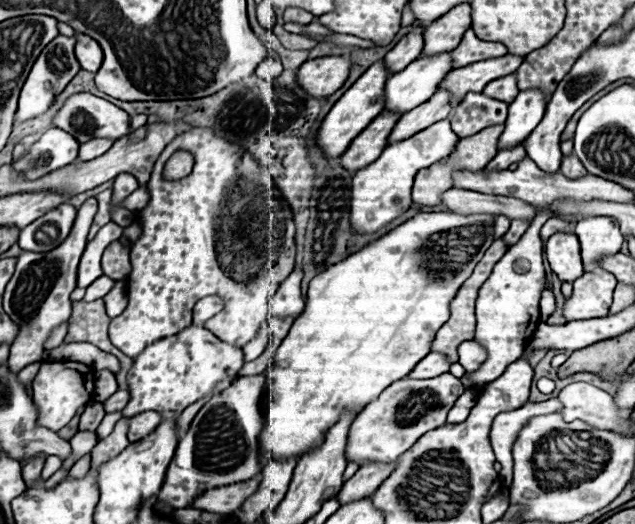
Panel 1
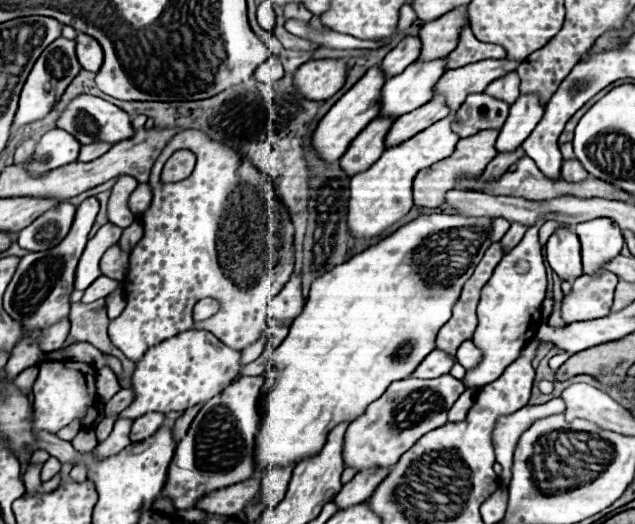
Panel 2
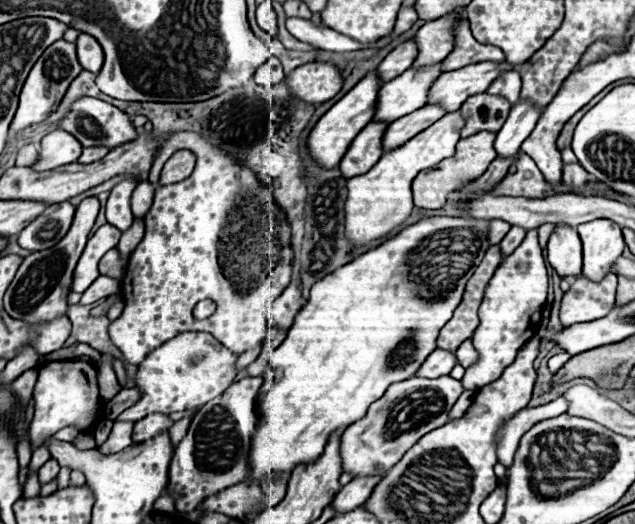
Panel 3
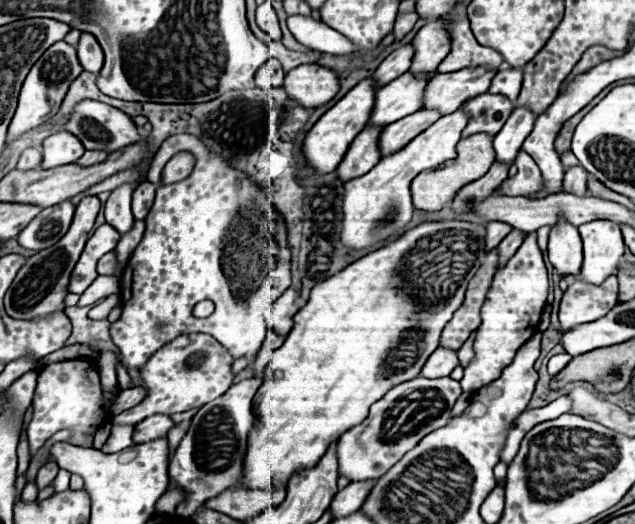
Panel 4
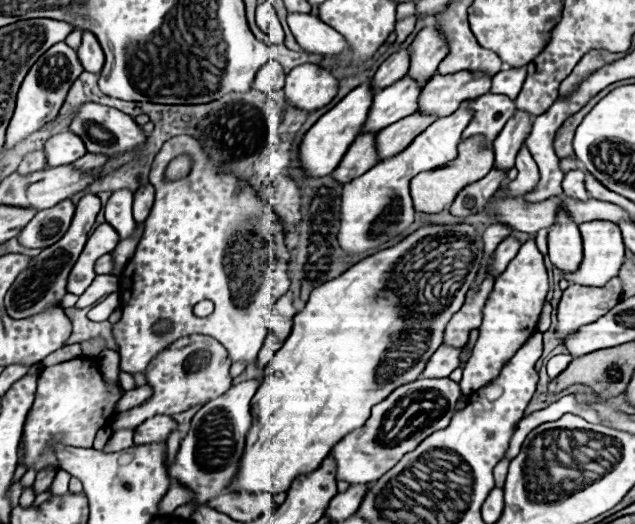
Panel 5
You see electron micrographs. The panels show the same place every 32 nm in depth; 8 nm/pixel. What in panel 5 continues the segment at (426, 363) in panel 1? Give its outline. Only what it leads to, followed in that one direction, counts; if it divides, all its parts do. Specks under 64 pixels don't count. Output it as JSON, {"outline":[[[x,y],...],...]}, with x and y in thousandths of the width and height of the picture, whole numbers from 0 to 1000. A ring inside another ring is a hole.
{"outline":[[[693,660],[677,691],[671,695],[671,710],[665,710],[668,721],[702,721],[712,706],[724,698],[724,664],[712,660]]]}

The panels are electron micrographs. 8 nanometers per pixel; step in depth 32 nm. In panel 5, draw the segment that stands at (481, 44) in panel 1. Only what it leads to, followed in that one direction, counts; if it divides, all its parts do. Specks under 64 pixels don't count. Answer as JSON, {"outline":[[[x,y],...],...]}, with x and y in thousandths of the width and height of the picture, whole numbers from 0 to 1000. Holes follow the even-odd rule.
{"outline":[[[734,31],[687,34],[693,61],[702,69],[709,99],[693,118],[690,141],[715,141],[724,134],[762,134],[765,141],[784,141],[791,115],[781,99],[759,92],[740,61]]]}

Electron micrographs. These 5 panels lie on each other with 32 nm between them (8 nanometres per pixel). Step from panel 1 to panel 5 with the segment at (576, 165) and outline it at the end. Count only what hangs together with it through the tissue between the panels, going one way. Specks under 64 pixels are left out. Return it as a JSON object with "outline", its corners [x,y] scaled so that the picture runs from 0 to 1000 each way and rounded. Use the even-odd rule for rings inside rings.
{"outline":[[[913,321],[891,328],[888,347],[885,347],[885,359],[888,359],[888,370],[891,370],[891,374],[910,378],[910,382],[929,378],[929,370],[926,370],[923,359],[920,359],[920,328],[917,328]]]}

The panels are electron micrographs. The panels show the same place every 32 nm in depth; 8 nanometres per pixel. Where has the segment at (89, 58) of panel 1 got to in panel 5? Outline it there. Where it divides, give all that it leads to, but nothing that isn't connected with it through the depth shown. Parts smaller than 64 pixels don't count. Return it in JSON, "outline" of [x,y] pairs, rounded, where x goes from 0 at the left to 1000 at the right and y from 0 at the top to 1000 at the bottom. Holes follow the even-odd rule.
{"outline":[[[132,61],[129,65],[129,84],[123,92],[123,111],[132,126],[135,137],[148,137],[154,141],[164,126],[164,99],[151,76],[151,69],[145,61]]]}

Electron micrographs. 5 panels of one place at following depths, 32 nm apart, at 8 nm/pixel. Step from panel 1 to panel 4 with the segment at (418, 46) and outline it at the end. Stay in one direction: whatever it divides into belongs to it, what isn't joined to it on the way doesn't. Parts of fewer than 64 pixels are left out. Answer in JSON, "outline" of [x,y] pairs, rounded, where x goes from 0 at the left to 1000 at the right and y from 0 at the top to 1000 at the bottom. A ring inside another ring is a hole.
{"outline":[[[649,84],[630,88],[614,107],[608,107],[605,118],[595,126],[595,134],[589,137],[595,168],[617,156],[627,145],[633,145],[636,137],[643,137],[646,134],[646,111],[652,111],[652,88]]]}

